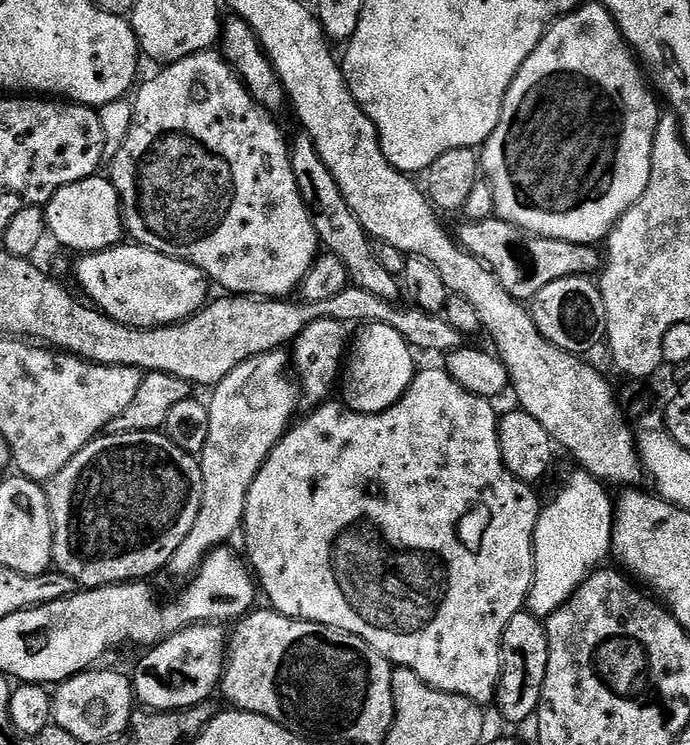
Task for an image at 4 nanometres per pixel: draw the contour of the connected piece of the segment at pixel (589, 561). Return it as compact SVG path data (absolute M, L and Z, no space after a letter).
M589 472L576 473L561 486L552 501L545 503L532 534L532 585L528 590L527 611L547 618L553 615L576 590L576 585L589 572L601 567L610 556L610 496L609 489L595 480Z

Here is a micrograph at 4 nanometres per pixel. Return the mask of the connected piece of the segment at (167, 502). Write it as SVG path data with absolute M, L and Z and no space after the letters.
M114 432L101 434L92 440L66 462L64 469L53 480L47 481L48 509L52 519L52 563L55 571L66 574L81 589L104 588L108 584L126 584L140 582L152 578L155 572L164 572L170 558L178 546L182 546L182 538L190 534L190 526L194 526L194 518L198 518L200 495L202 494L202 474L199 459L193 453L182 450L170 442L170 438L159 432Z

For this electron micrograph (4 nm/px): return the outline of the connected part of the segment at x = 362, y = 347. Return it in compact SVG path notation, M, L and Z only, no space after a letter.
M382 323L363 325L353 335L340 380L341 401L349 411L380 413L404 396L416 373L412 349L393 327Z

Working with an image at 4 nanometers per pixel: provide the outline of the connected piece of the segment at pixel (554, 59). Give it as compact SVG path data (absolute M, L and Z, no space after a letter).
M598 2L583 4L573 8L559 20L552 21L536 49L529 54L526 62L522 62L515 78L512 79L512 85L508 87L508 93L504 95L500 116L496 120L494 130L488 141L482 145L482 172L492 188L496 207L495 215L499 219L509 220L525 234L596 246L599 245L599 240L601 243L607 237L622 218L622 214L626 214L626 210L630 210L630 206L634 206L634 202L638 202L638 198L646 194L646 186L650 182L650 162L658 111L656 112L656 104L652 101L653 93L646 83L645 73L632 49L628 47L624 35L620 33L616 19Z

